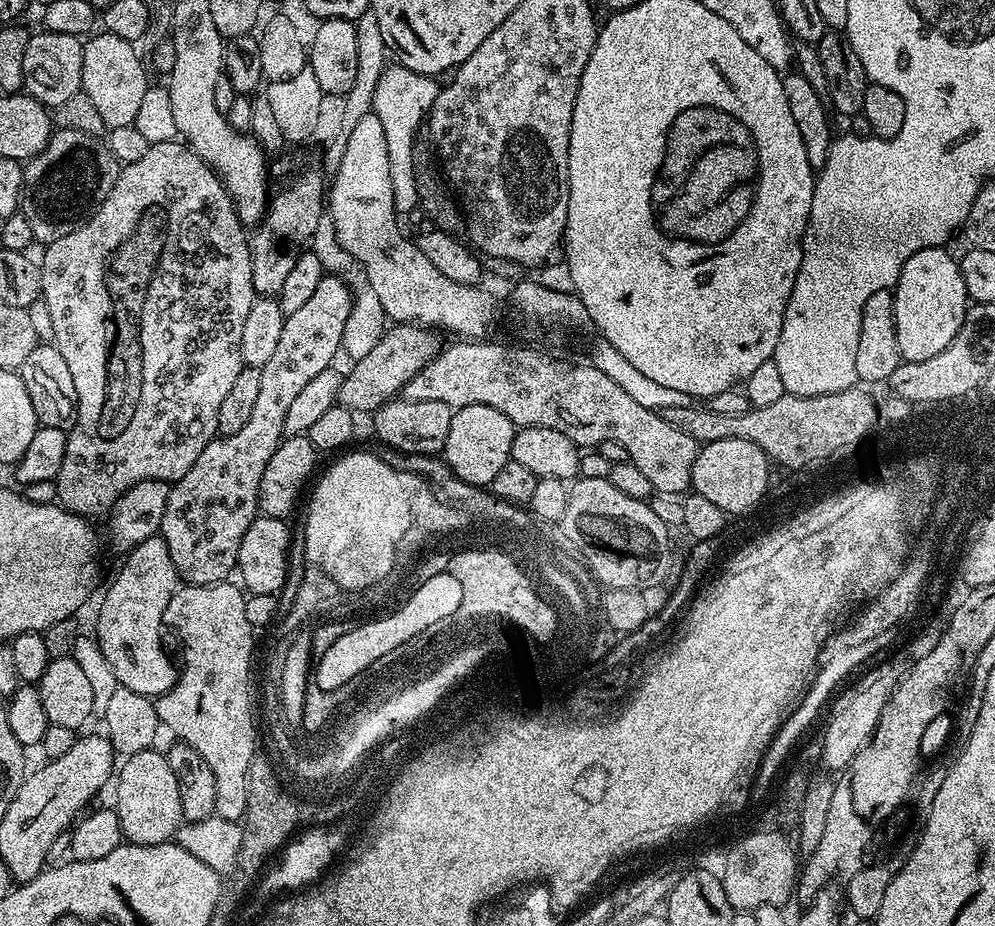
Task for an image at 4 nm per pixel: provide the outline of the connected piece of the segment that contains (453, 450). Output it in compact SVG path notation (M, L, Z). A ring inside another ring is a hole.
M462 406L455 409L450 418L450 434L446 434L446 446L442 459L465 480L477 486L491 485L494 474L512 459L512 447L518 428L494 406Z

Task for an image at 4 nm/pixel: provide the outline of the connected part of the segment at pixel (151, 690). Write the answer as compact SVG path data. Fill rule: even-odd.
M94 620L94 636L102 654L110 662L117 683L127 692L136 692L142 698L155 698L170 691L178 679L178 668L172 664L163 644L164 620Z

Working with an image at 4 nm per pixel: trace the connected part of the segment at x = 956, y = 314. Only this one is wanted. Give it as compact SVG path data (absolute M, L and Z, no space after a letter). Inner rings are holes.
M944 246L918 249L896 277L892 301L901 361L926 362L926 358L934 358L934 354L946 350L968 312L970 301L966 282L962 282L960 261L948 250Z

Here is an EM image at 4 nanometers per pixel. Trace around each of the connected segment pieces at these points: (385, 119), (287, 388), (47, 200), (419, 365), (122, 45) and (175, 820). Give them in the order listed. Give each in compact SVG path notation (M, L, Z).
M399 62L387 65L378 78L377 89L370 103L382 130L386 133L386 151L390 154L390 182L394 186L394 206L402 214L414 210L420 203L416 185L416 147L418 133L425 123L425 117L435 102L438 91L437 81L430 76L423 76Z
M325 274L314 294L298 310L287 313L284 317L282 334L278 337L278 346L270 362L259 368L262 387L250 414L250 422L238 430L238 434L229 436L217 435L202 454L198 454L198 462L186 470L186 474L171 485L166 504L166 514L162 516L159 535L164 537L166 546L170 546L170 556L174 558L177 577L189 584L218 584L229 579L236 568L238 546L242 546L242 538L246 530L256 521L260 507L260 487L262 474L266 474L266 466L270 458L274 458L274 450L278 450L280 441L285 439L284 419L290 410L297 394L303 390L313 378L318 378L322 370L333 367L336 355L340 356L343 332L346 330L347 318L350 316L353 289L342 282L339 275Z
M56 128L50 142L46 142L43 150L33 160L23 165L24 195L22 197L22 215L30 222L30 230L34 230L34 241L47 246L58 238L70 234L79 224L83 224L101 202L114 190L116 179L120 176L121 165L114 159L107 143L100 136L82 134L82 130Z
M396 324L389 327L380 342L367 355L355 361L350 366L352 368L348 374L346 372L343 375L339 388L339 403L356 414L361 414L360 412L375 413L381 405L399 395L403 391L406 382L415 374L420 373L437 356L442 347L442 341L439 340L438 336L437 331L425 325Z
M103 30L89 35L84 40L80 86L90 98L90 102L94 102L105 129L135 124L138 109L142 107L142 98L150 87L150 80L144 73L144 64L140 61L136 48L137 45L133 41L118 38L118 34L110 34Z
M149 750L127 757L119 765L114 780L114 810L124 831L123 839L130 844L167 844L177 835L182 823L178 778L174 778L174 770L170 770L167 755L163 751L156 751Z

